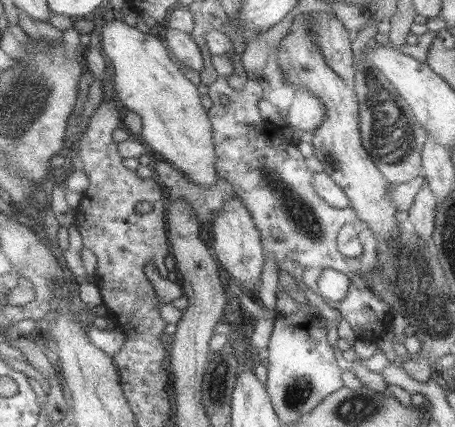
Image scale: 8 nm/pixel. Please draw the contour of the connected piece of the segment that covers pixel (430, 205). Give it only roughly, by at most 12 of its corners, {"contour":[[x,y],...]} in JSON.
{"contour":[[424,178],[407,210],[417,238],[432,235],[437,203]]}

